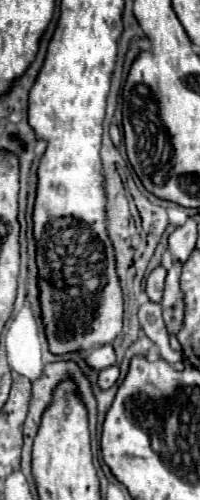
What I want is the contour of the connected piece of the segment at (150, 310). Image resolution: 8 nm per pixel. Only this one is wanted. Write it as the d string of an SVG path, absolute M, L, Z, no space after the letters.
M145 303L139 307L139 323L141 329L145 331L145 335L155 343L157 349L157 357L163 357L169 363L175 363L181 359L179 353L171 351L169 347L169 335L163 323L163 315L161 315L161 305L159 303Z

